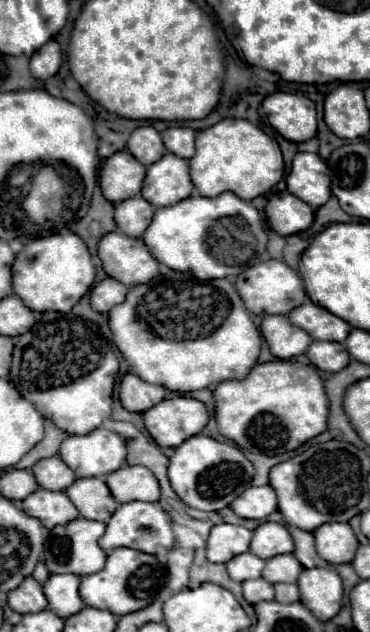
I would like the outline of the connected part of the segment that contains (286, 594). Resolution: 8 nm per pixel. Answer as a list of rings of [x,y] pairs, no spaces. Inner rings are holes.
[[[276,583],[274,585],[276,589],[276,601],[282,601],[282,603],[290,603],[290,601],[298,601],[298,585],[292,585],[292,583]]]

